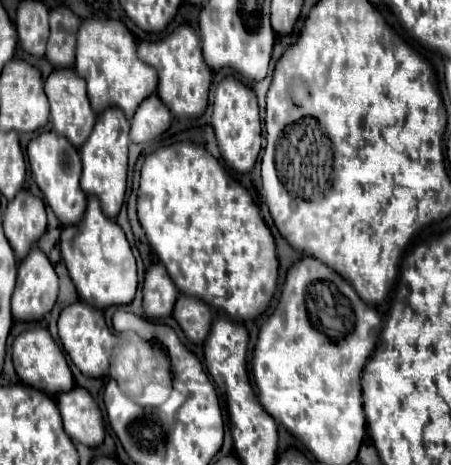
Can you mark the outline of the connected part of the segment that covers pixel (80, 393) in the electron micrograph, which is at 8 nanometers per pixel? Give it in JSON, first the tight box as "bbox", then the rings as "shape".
{"bbox":[56,386,102,446],"shape":[[[74,386],[68,392],[60,392],[56,396],[56,402],[60,408],[60,416],[64,420],[64,430],[74,442],[82,442],[86,446],[102,444],[102,412],[86,388]]]}

